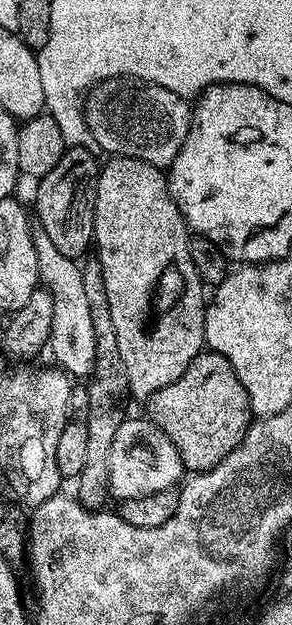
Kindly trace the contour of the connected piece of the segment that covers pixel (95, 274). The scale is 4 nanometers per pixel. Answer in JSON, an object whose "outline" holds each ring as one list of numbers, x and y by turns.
{"outline":[[91,259,88,265,82,266,83,282,85,283,85,296,89,302,89,315,93,317,93,339,95,340,95,362,93,371,89,380,86,382,87,394,89,395,89,411,85,418,85,424,89,431,87,440,85,467,81,467,77,478,79,484,79,493,77,500,89,510,99,511,104,508,103,505,109,501,109,490,107,483,109,479,109,451,113,451,113,438,117,436,117,430,121,423,126,421,129,416,127,410,127,401,129,402,129,375,125,375,125,363,121,359,121,350,117,348,117,331,113,331,113,318,109,315,109,295,105,295,105,279,99,266,98,260]]}

